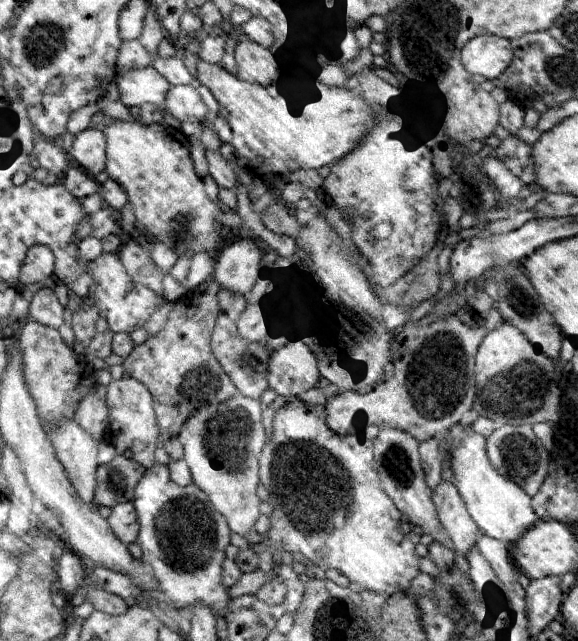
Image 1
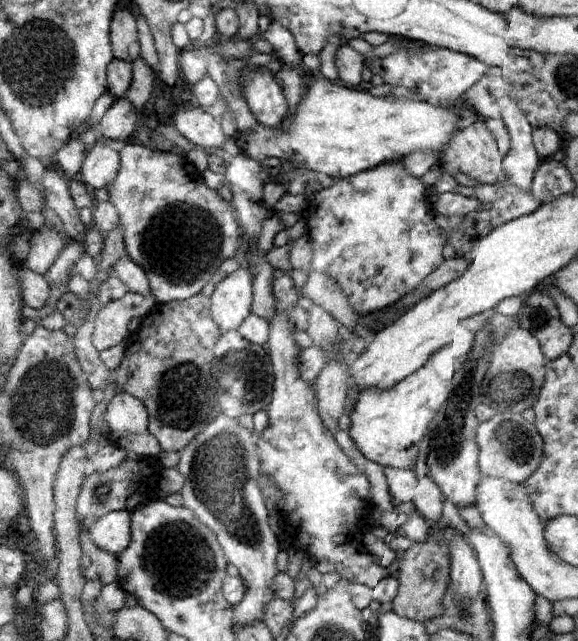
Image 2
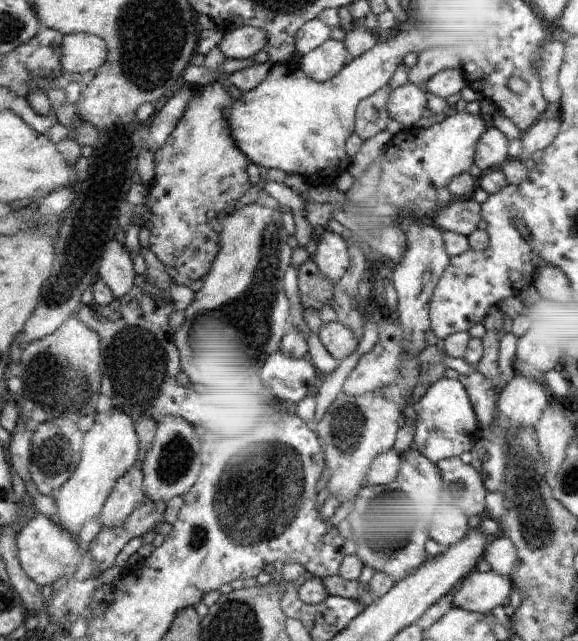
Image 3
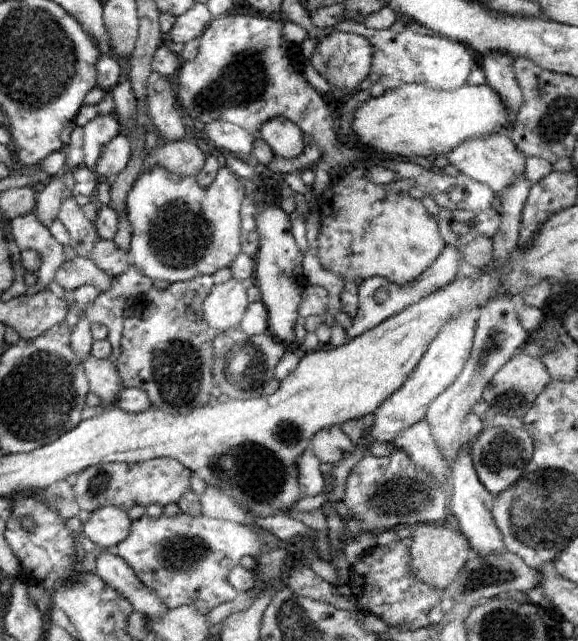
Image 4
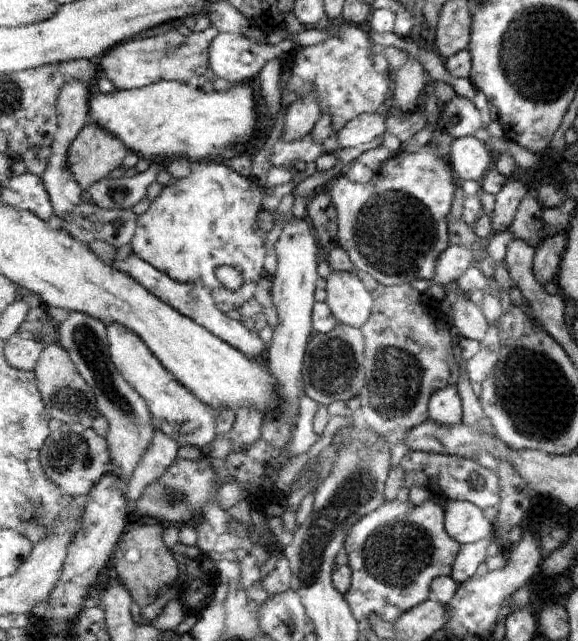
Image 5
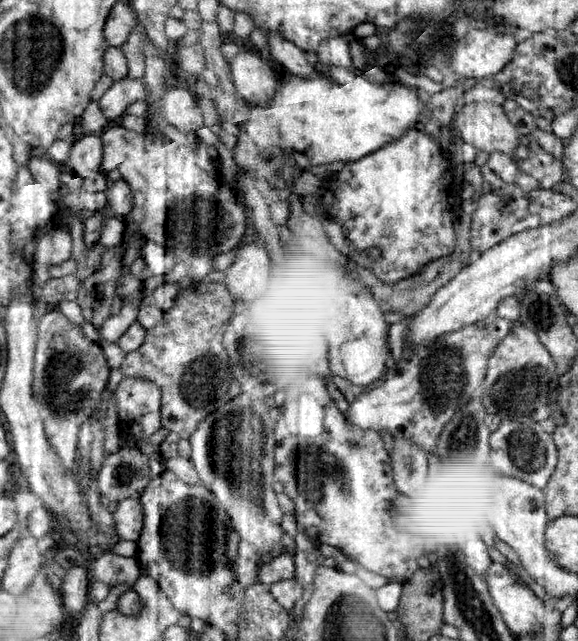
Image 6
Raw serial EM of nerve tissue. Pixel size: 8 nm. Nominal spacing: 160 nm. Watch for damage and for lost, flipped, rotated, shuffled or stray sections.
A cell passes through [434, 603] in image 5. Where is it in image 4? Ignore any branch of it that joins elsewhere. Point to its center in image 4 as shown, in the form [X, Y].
[185, 628]

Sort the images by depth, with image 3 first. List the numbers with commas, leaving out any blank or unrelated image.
3, 1, 6, 2, 5, 4

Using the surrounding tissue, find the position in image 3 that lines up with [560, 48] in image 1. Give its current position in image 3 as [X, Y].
[17, 48]

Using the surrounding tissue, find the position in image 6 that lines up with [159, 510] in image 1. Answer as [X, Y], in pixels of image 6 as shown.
[170, 505]

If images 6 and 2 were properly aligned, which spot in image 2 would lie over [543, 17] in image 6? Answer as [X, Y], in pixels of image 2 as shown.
[535, 11]

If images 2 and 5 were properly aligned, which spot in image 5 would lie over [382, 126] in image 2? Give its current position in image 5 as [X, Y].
[192, 115]

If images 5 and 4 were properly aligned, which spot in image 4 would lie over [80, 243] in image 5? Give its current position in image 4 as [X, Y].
[497, 243]

